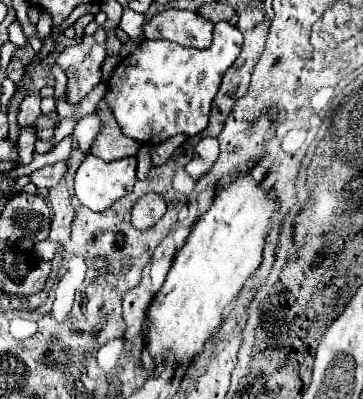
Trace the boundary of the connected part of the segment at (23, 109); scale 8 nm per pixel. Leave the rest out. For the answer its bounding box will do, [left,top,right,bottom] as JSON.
[17,95,41,127]

